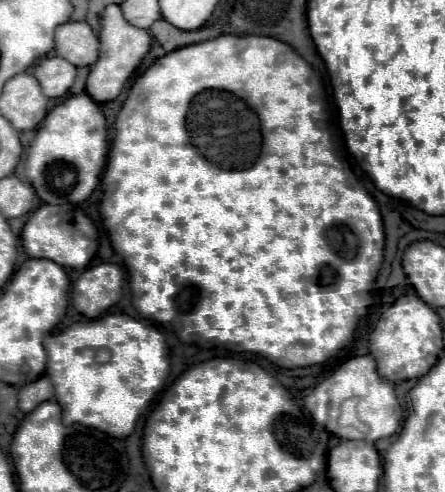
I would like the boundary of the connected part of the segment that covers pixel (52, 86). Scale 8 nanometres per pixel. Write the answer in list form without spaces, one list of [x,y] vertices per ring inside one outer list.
[[[59,56],[41,58],[35,66],[35,78],[39,80],[43,94],[47,98],[61,98],[69,92],[75,80],[75,66]]]

